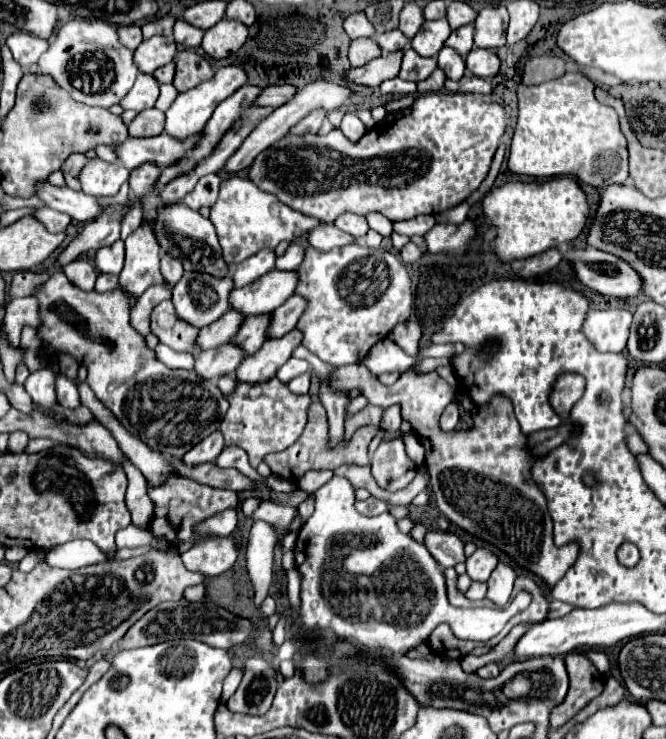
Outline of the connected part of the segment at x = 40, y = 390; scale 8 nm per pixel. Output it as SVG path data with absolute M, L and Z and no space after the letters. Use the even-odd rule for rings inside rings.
M49 369L33 371L23 383L25 391L31 393L33 401L39 405L55 405L55 375Z

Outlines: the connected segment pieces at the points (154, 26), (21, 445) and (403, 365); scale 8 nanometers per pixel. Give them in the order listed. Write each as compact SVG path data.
M161 17L161 19L155 19L155 21L149 21L145 23L141 29L143 29L143 37L149 39L153 35L171 35L171 29L173 29L173 23L175 23L175 17Z
M13 431L13 433L9 435L9 449L11 449L13 453L23 453L25 447L27 447L27 443L29 443L29 437L27 437L27 433L23 433L23 431Z
M385 339L379 345L375 345L375 349L371 349L371 353L365 357L363 363L375 375L391 373L391 371L403 373L403 371L407 371L415 363L415 357L409 357L391 339Z

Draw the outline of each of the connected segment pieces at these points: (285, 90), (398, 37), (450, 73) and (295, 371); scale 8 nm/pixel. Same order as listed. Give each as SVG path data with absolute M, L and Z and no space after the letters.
M271 85L271 87L263 87L261 89L261 93L257 95L253 105L279 107L285 101L289 101L293 95L295 95L295 87L291 87L291 85Z
M399 29L389 31L389 33L377 33L375 41L379 43L379 47L383 51L395 51L395 49L405 49L407 47L407 39L403 37L403 33L399 33Z
M443 47L439 51L439 69L443 69L449 79L459 81L465 73L465 61L461 59L461 55L455 49Z
M291 357L291 361L287 361L285 365L279 367L277 379L283 381L283 383L287 383L289 379L293 379L293 377L305 373L307 369L309 369L309 363L307 363L307 361L303 361L303 359L293 359L293 357Z

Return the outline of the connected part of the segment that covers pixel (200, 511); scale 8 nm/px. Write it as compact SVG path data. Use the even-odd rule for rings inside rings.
M169 479L163 487L153 489L149 487L151 499L155 501L155 533L161 533L163 539L169 543L181 543L189 541L193 535L193 525L219 513L229 507L237 507L237 493L225 491L225 489L213 489L207 485L201 485L193 479Z

